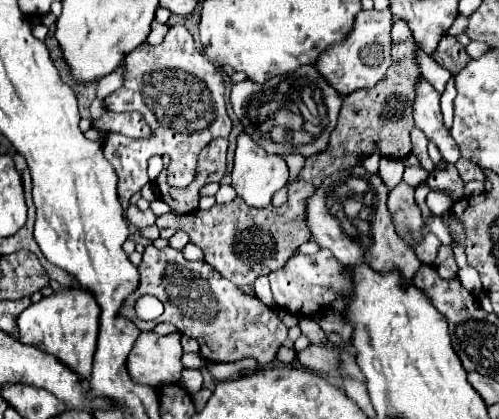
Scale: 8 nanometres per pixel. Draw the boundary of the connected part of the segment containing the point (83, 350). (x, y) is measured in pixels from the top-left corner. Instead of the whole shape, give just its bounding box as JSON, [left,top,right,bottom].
[17,289,101,377]

